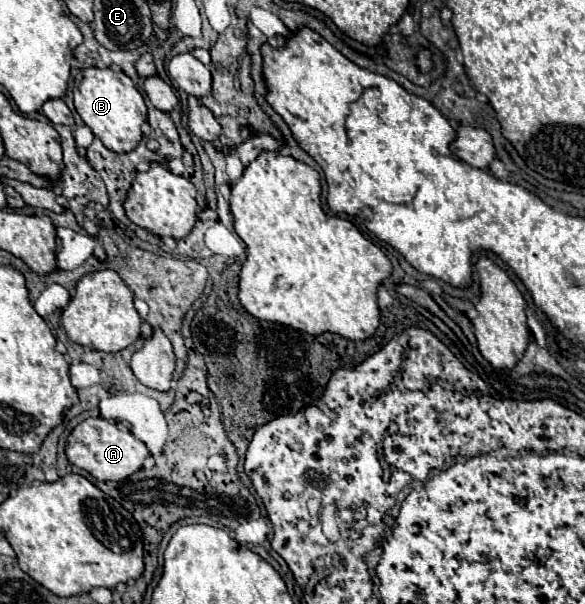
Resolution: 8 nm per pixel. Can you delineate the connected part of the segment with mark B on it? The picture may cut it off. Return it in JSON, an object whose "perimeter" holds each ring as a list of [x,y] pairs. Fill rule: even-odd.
{"perimeter":[[[90,67],[84,71],[84,77],[80,85],[76,87],[74,95],[74,107],[80,115],[80,119],[92,129],[92,133],[110,149],[116,153],[134,151],[136,145],[142,141],[142,123],[146,121],[146,103],[140,91],[136,89],[134,81],[124,75],[122,71],[112,69],[98,69]]]}

